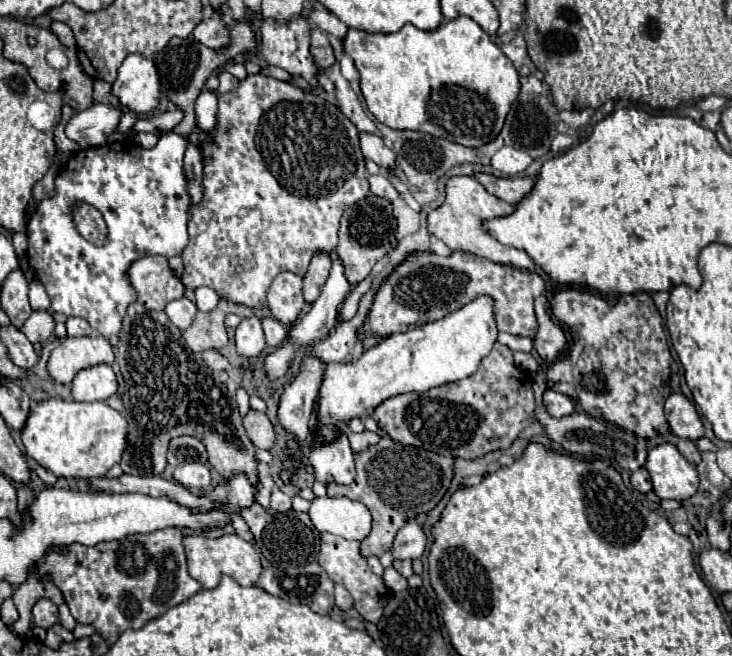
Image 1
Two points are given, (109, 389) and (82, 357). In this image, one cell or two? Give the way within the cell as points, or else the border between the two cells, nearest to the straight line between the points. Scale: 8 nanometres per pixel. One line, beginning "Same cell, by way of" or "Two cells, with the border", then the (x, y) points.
Two cells, with the border (69, 388), (75, 375), (81, 369), (100, 365), (101, 363), (111, 364)

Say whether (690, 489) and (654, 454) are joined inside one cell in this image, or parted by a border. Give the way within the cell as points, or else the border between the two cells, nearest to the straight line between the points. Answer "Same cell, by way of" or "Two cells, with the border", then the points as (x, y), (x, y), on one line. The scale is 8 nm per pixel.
Same cell, by way of (672, 472), (665, 452)

